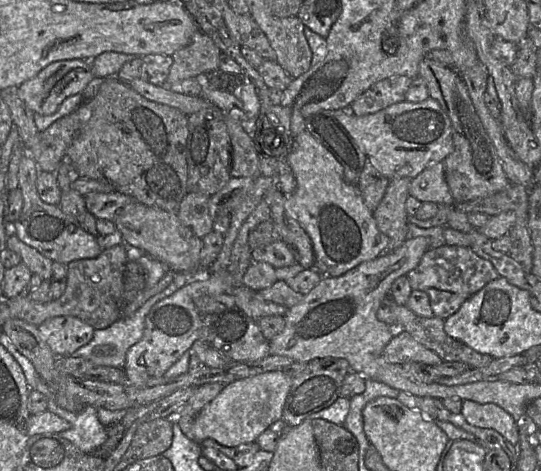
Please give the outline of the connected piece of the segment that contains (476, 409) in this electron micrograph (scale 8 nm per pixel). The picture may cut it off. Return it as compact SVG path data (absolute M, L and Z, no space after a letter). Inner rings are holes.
M463 400L460 413L473 426L496 430L514 446L516 454L521 454L516 421L501 407L493 403L480 404L471 400Z

